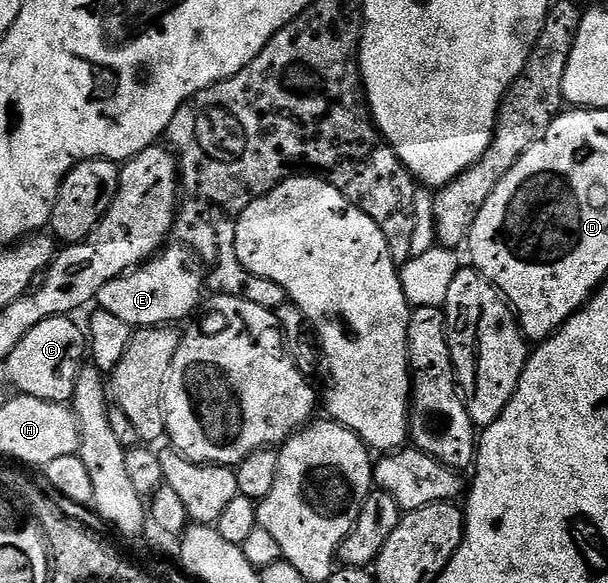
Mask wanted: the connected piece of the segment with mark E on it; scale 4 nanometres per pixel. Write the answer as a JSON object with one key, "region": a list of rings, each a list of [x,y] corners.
{"region":[[[168,245],[142,266],[105,284],[97,299],[98,309],[113,312],[113,316],[125,320],[132,328],[170,326],[189,317],[205,295],[205,275],[199,259],[186,246],[174,245]]]}

